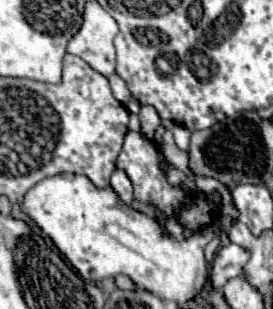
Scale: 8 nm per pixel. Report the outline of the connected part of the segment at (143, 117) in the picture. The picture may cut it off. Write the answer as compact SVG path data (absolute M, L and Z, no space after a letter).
M144 105L144 107L140 109L140 123L141 133L144 133L148 139L154 139L154 133L156 133L156 129L160 127L162 119L160 119L160 115L156 113L154 107Z

